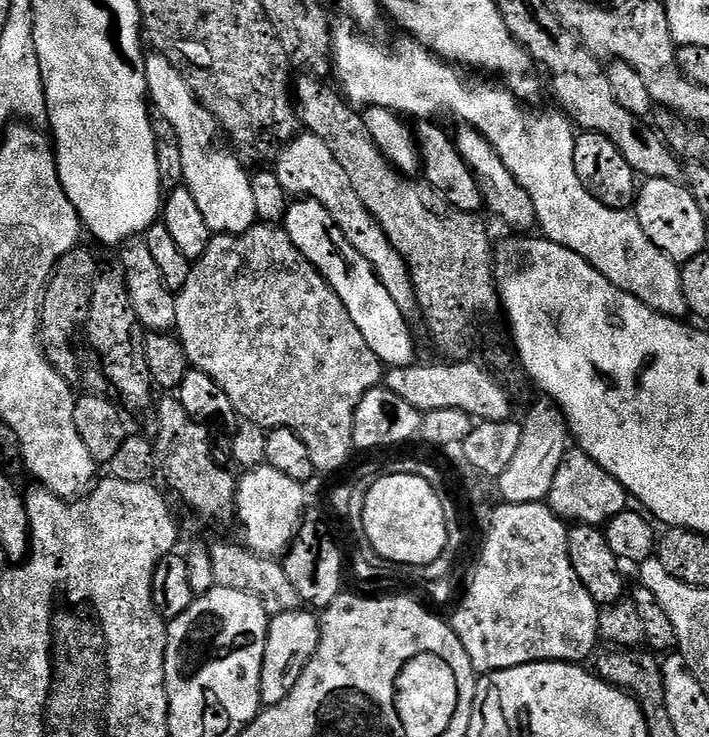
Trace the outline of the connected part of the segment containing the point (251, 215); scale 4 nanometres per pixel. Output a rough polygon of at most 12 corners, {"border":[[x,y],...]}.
{"border":[[164,56],[151,103],[182,146],[183,187],[213,234],[257,223],[249,169]]}

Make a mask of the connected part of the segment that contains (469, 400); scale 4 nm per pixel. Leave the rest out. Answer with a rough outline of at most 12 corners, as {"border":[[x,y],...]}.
{"border":[[414,362],[382,384],[421,414],[513,415],[509,389],[483,363]]}

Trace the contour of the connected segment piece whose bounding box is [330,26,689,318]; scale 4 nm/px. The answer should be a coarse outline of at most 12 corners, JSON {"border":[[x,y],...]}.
{"border":[[355,27],[331,67],[353,106],[453,112],[530,194],[543,239],[664,316],[681,265],[574,170],[567,116]]}

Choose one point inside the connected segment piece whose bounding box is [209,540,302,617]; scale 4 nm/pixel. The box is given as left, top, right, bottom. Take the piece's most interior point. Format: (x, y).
(235, 566)

